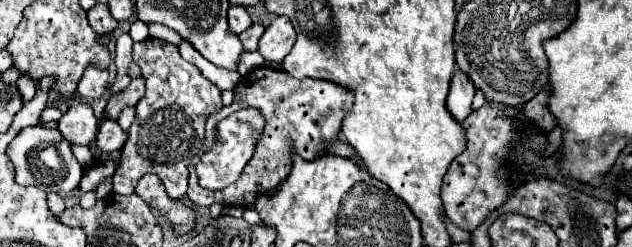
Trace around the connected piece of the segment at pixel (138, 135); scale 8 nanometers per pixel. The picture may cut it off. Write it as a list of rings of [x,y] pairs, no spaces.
[[[146,39],[134,43],[134,63],[142,69],[142,75],[146,79],[146,95],[136,105],[136,119],[128,129],[130,131],[128,141],[122,147],[122,161],[118,171],[114,173],[114,193],[130,195],[146,173],[154,173],[162,179],[172,199],[182,199],[188,189],[188,163],[204,143],[206,117],[222,109],[220,89],[214,83],[210,83],[206,77],[202,77],[198,67],[184,61],[178,53],[178,47],[162,39]]]

